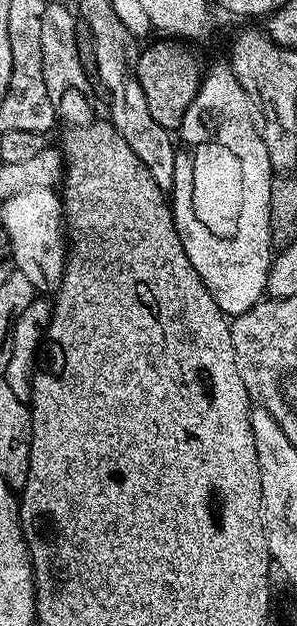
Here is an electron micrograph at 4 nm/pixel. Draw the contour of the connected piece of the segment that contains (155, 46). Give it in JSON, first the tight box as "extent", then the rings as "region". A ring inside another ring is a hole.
{"extent":[136,38,203,130],"region":[[[158,38],[147,44],[150,45],[147,48],[145,45],[138,54],[136,78],[144,90],[144,98],[148,98],[148,110],[154,121],[160,122],[160,126],[171,130],[181,129],[188,106],[192,106],[192,98],[196,98],[202,87],[203,65],[198,65],[193,54],[186,49],[189,47],[177,39]]]}

